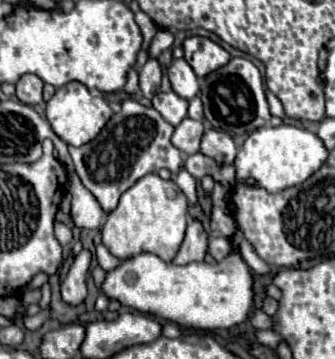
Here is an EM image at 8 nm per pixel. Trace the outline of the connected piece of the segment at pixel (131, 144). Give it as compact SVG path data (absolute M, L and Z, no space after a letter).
M128 98L122 102L122 110L114 114L106 128L88 144L76 148L68 146L68 152L74 160L76 172L82 184L96 196L104 212L116 208L120 196L142 176L168 168L176 174L182 166L182 152L172 146L170 136L174 126L168 124L154 108L142 106L140 102Z

